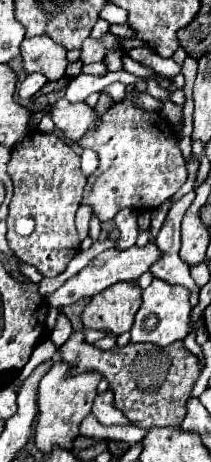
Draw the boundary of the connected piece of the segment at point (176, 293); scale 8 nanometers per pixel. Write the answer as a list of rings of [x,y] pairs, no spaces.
[[[154,279],[152,285],[142,291],[142,307],[138,309],[134,325],[130,329],[132,343],[154,343],[158,347],[166,347],[174,341],[184,339],[190,331],[190,313],[190,291],[186,287]]]

